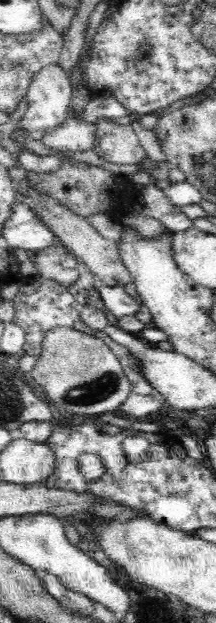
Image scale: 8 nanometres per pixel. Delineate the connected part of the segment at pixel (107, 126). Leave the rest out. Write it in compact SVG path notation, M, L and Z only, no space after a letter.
M115 119L96 120L93 150L109 163L135 165L142 163L147 154L130 124L121 125Z

